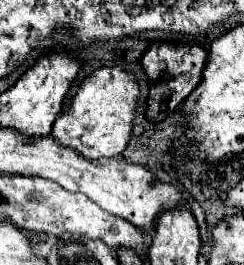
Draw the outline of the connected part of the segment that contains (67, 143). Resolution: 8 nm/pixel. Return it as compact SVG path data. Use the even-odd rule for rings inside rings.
M98 68L78 86L68 112L56 118L50 136L64 148L76 150L86 160L118 156L132 134L132 118L138 104L138 82L120 68Z

